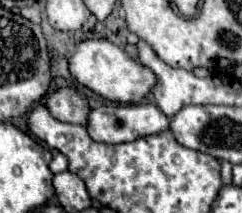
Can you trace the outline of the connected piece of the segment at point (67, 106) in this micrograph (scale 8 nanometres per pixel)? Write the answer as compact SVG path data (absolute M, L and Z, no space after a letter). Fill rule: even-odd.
M71 86L67 88L57 88L51 94L45 96L45 106L61 122L71 122L71 124L87 124L87 112L89 104L87 100Z

